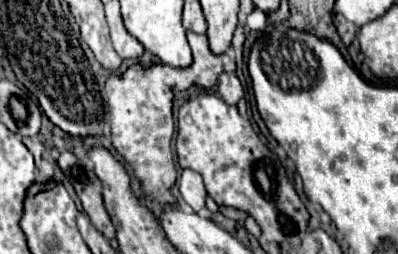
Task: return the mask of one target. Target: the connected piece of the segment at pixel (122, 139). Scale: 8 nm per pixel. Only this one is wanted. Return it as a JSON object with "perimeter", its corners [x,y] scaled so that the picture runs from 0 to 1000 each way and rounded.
{"perimeter":[[[472,126],[472,165],[487,213],[482,260],[472,276],[432,276],[427,260],[392,252],[382,268],[327,260],[307,299],[276,299],[256,362],[264,402],[266,469],[276,488],[281,575],[302,614],[337,661],[337,685],[357,717],[357,740],[382,787],[407,780],[442,717],[442,661],[432,630],[427,551],[437,520],[432,465],[432,386],[442,354],[467,354],[477,339],[513,339],[518,354],[548,323],[548,276],[593,276],[593,236],[578,205],[533,213],[523,150]]]}

